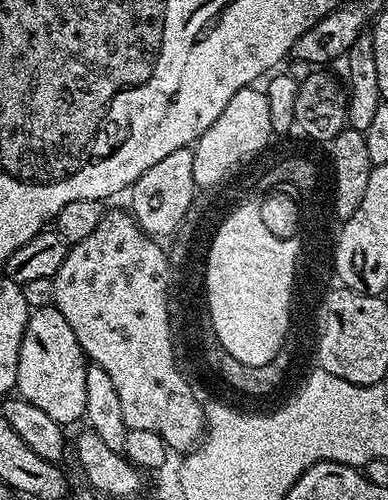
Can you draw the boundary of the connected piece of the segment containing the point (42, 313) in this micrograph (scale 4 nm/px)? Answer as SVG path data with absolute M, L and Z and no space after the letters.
M55 307L32 309L19 346L16 395L31 402L31 406L39 406L57 424L70 426L86 415L86 379L87 357L79 346L79 338L75 338L71 322Z

